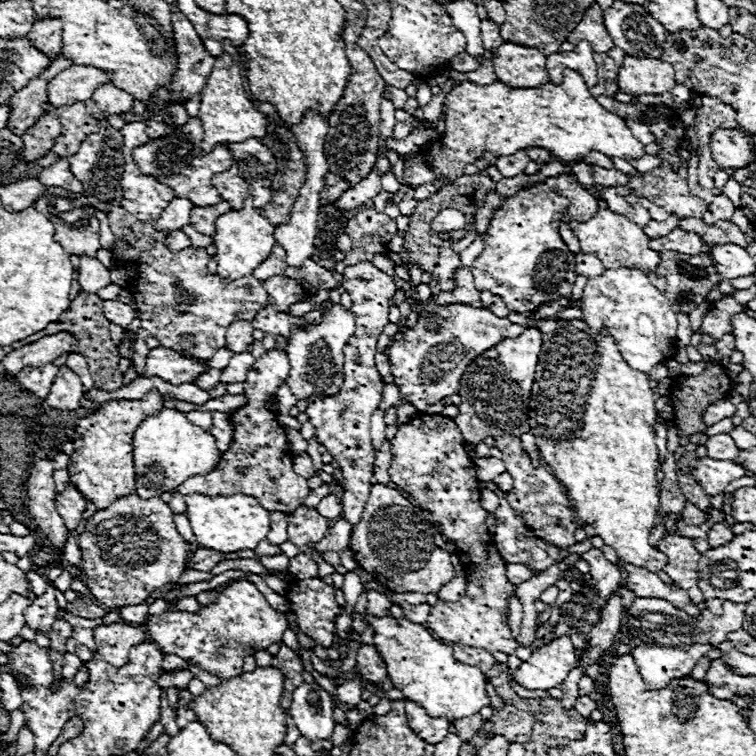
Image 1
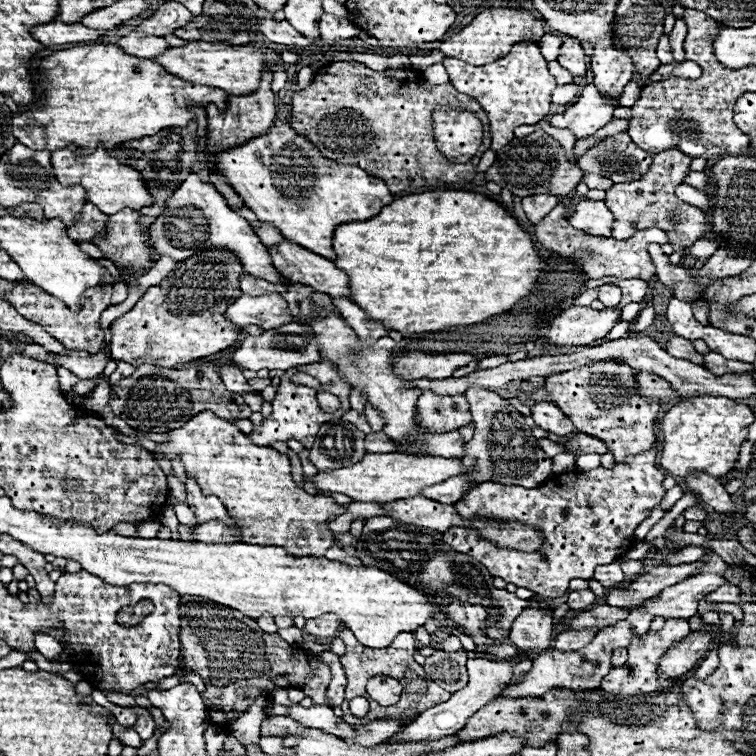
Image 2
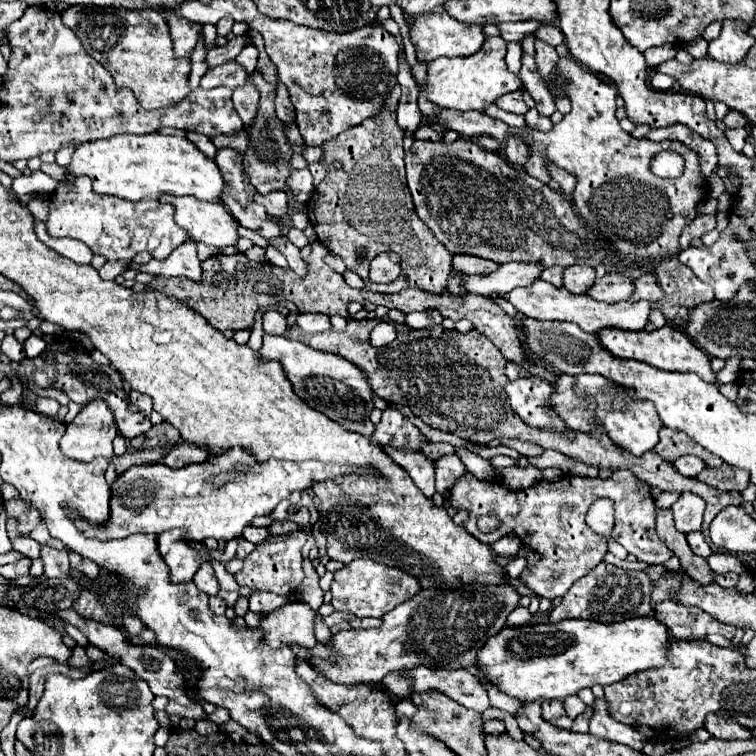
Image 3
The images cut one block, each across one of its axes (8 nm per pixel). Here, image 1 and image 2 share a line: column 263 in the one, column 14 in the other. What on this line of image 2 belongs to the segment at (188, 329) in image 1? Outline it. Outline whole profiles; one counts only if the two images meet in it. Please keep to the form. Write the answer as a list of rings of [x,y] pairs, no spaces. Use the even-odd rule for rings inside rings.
[[[18,282],[16,288],[12,288],[12,292],[10,290],[4,292],[4,300],[10,302],[26,320],[40,324],[64,348],[100,352],[100,348],[104,344],[104,332],[102,332],[98,320],[100,320],[100,314],[110,306],[110,294],[112,294],[112,286],[108,286],[108,284],[96,286],[92,290],[86,290],[80,296],[80,310],[72,312],[72,310],[64,308],[64,304],[60,304],[60,300],[56,300],[54,296],[50,296],[42,288],[36,288],[34,284]]]

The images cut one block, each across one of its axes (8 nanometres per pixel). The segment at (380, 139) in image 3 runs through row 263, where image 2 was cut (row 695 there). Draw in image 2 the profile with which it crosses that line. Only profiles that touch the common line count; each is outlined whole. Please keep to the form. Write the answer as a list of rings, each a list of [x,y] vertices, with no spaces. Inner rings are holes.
[[[344,628],[344,630],[340,632],[340,638],[342,638],[344,644],[346,644],[346,652],[340,656],[340,662],[342,662],[342,666],[344,666],[346,680],[348,680],[348,682],[346,682],[346,696],[344,696],[344,702],[340,704],[340,708],[342,708],[342,712],[344,712],[344,714],[342,714],[342,720],[344,720],[346,724],[354,726],[356,730],[362,728],[366,722],[372,722],[372,720],[410,722],[410,720],[414,720],[420,712],[424,712],[424,710],[428,710],[428,708],[432,708],[432,706],[436,706],[436,704],[442,704],[444,700],[450,698],[450,692],[446,692],[446,690],[440,688],[436,682],[432,682],[430,676],[424,672],[424,668],[414,662],[412,654],[414,654],[414,650],[418,648],[416,638],[414,638],[414,632],[400,632],[400,634],[394,638],[394,642],[392,642],[390,646],[386,646],[386,648],[368,648],[368,646],[362,646],[348,628]],[[378,674],[396,678],[396,680],[402,684],[404,690],[402,690],[402,696],[400,696],[400,700],[398,700],[398,704],[394,704],[394,706],[380,706],[378,702],[374,702],[374,700],[370,698],[370,694],[366,692],[366,682],[368,682],[372,676],[378,676]],[[356,696],[364,696],[364,698],[368,698],[368,702],[370,702],[370,710],[368,710],[368,714],[366,714],[362,720],[352,718],[352,714],[350,714],[350,710],[348,710],[348,702],[350,702],[352,698],[356,698]]]

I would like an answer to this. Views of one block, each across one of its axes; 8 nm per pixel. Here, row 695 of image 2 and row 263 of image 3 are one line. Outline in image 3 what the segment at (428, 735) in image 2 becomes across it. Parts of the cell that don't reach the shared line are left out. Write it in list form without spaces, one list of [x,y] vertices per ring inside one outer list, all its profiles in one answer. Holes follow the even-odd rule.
[[[454,254],[452,256],[452,266],[456,270],[462,270],[464,274],[492,274],[498,270],[498,264],[492,260],[484,260],[484,258],[476,258],[470,254]]]

